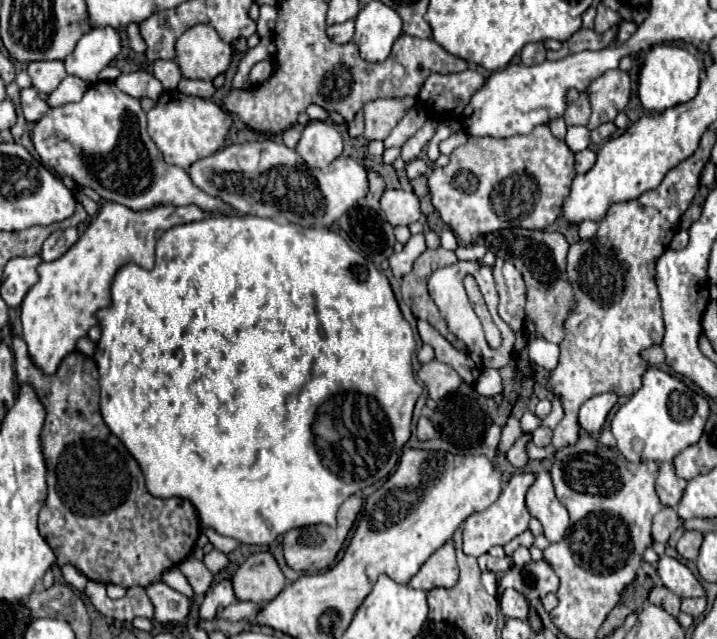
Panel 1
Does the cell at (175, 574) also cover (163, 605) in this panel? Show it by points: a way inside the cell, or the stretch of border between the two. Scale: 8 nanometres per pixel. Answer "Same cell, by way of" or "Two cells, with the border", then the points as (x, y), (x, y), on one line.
Two cells, with the border (162, 581), (166, 583), (168, 587), (171, 587), (172, 589), (179, 591), (180, 593), (185, 595), (185, 597), (189, 597), (189, 599), (193, 600)

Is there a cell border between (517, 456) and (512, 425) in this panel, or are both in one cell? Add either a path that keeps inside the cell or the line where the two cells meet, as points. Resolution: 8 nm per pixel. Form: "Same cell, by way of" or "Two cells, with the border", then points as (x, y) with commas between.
Two cells, with the border (505, 454), (509, 451), (509, 448), (512, 447), (512, 445), (523, 435), (523, 432)

